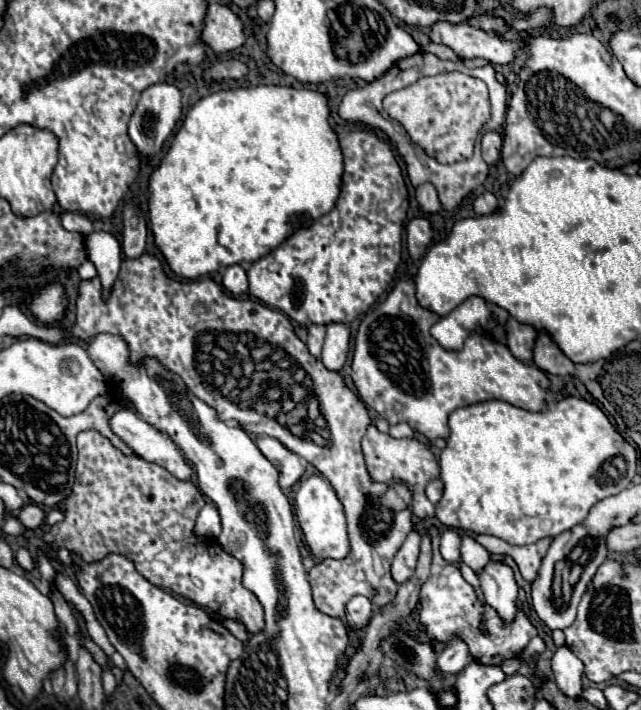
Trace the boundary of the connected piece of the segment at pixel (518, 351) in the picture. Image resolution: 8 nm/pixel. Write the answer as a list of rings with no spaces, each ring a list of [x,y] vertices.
[[[507,318],[509,326],[509,350],[521,362],[533,360],[533,344],[537,338],[537,330],[531,324],[521,324],[515,318]]]

